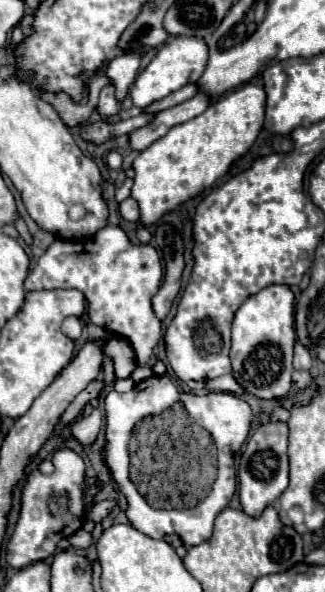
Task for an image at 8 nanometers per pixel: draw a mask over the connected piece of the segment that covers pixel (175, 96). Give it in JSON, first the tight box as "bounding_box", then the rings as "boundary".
{"bounding_box":[143,83,199,115],"boundary":[[[191,83],[191,85],[187,85],[187,87],[183,87],[183,89],[175,91],[175,93],[171,93],[167,99],[159,99],[159,103],[153,103],[151,107],[145,107],[143,113],[155,115],[155,113],[159,113],[159,111],[165,111],[165,109],[169,109],[169,107],[175,107],[175,105],[179,105],[179,103],[183,103],[183,101],[195,97],[197,91],[199,91],[197,85]]]}

